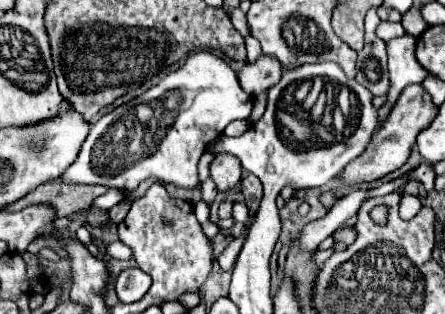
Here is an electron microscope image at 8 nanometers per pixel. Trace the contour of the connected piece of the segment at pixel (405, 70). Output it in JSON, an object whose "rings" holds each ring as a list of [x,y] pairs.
{"rings":[[[403,35],[387,41],[387,57],[389,57],[389,75],[391,75],[391,91],[387,95],[387,103],[383,109],[379,109],[381,121],[385,121],[385,115],[395,105],[397,97],[407,85],[413,85],[417,81],[423,81],[429,73],[419,65],[415,57],[415,43],[417,39],[413,35]]]}

